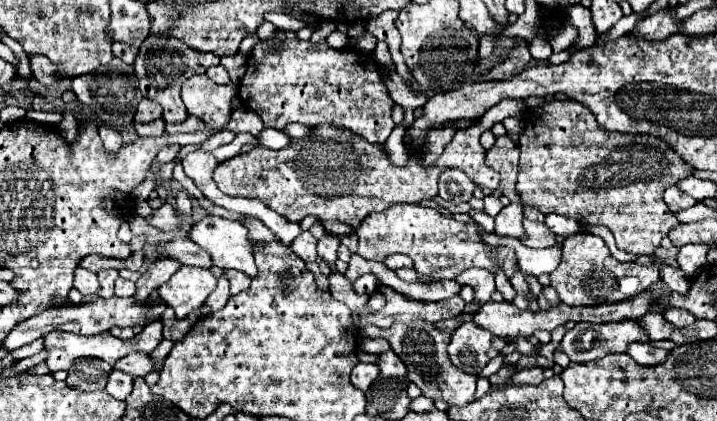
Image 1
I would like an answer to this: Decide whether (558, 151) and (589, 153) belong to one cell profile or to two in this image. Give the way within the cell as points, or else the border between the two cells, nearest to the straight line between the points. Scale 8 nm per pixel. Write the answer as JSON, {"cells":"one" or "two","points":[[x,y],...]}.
{"cells":"one","points":[[574,155]]}

